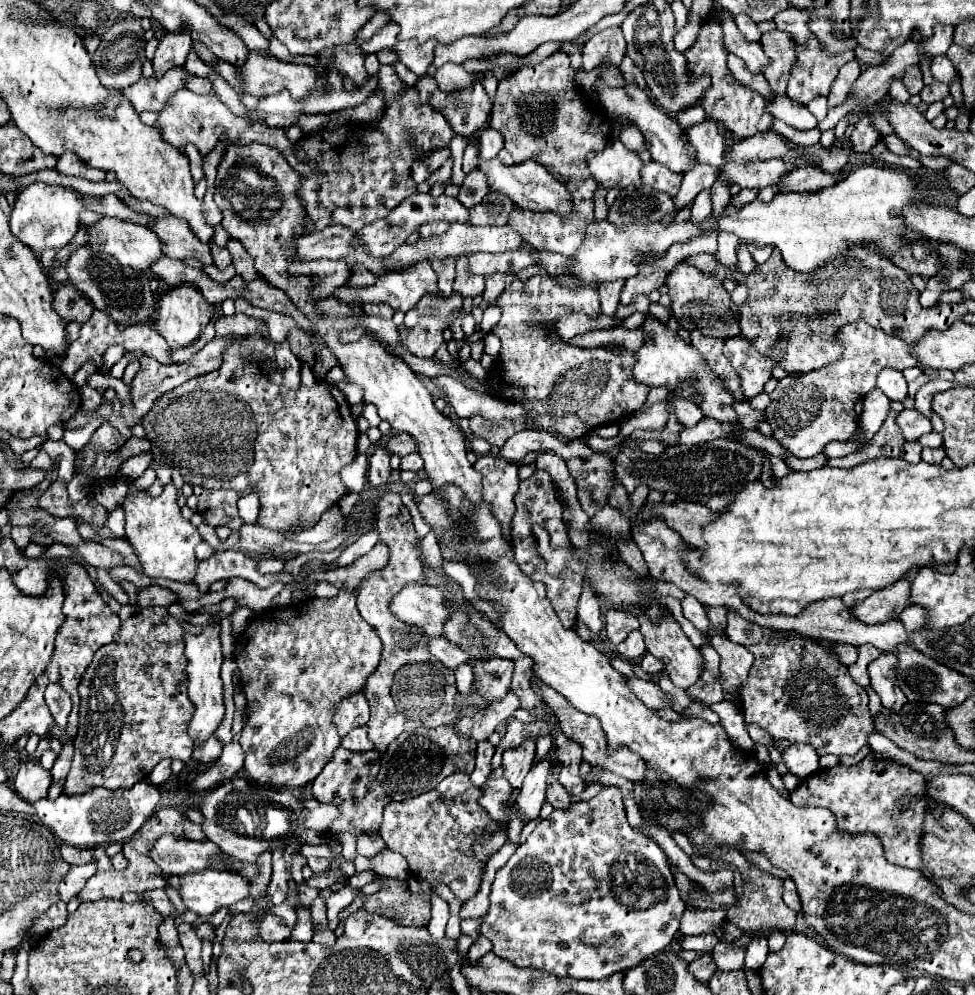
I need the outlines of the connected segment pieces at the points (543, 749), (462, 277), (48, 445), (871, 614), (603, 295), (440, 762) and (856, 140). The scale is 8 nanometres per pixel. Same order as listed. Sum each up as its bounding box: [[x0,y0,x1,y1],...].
[[534,736,552,766],[454,258,484,298],[42,440,76,482],[850,578,910,624],[598,280,624,316],[378,726,476,800],[850,118,880,154]]

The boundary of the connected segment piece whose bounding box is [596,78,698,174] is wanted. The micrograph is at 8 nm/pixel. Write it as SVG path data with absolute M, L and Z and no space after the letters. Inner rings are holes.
M602 78L596 80L596 88L598 88L598 100L600 104L606 108L606 114L608 116L624 116L630 120L632 126L640 128L644 132L644 138L646 142L650 142L650 154L656 162L668 166L672 172L676 174L684 174L688 172L698 160L694 156L694 148L692 144L684 138L684 128L678 126L668 114L664 114L656 104L650 102L648 94L644 90L640 90L638 86L632 86L632 84L624 84L624 88L610 88Z

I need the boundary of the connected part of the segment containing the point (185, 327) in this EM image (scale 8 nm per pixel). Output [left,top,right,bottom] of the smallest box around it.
[156,286,214,350]

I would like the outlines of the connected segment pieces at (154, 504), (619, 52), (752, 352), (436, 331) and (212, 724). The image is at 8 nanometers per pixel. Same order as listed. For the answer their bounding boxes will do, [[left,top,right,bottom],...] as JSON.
[[124,484,202,582],[582,28,626,71],[724,338,776,400],[398,312,462,358],[186,626,224,744]]

